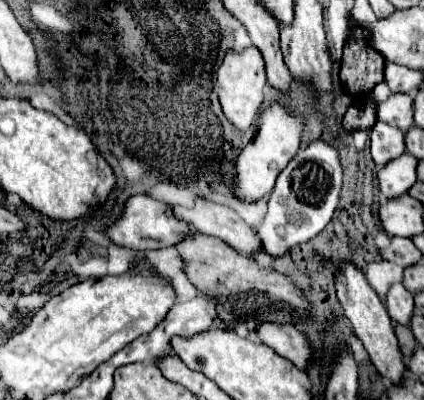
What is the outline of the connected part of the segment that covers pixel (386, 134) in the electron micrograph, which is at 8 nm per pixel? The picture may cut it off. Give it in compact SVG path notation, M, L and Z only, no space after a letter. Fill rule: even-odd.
M378 121L370 129L370 139L372 139L372 159L378 167L384 167L398 155L402 155L404 149L404 133L398 131L398 127L388 125L384 121Z

